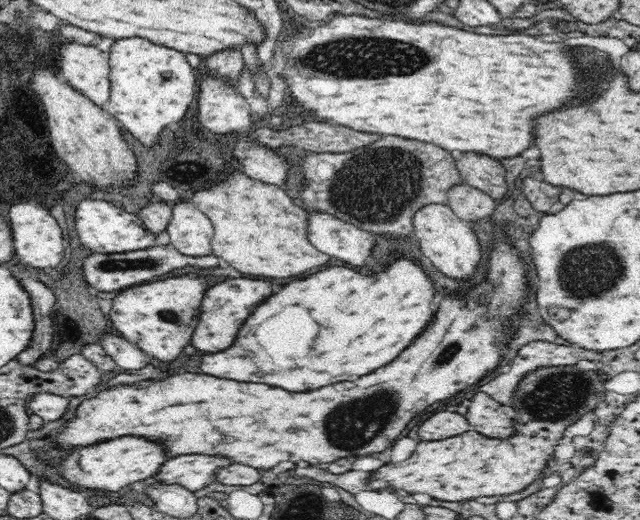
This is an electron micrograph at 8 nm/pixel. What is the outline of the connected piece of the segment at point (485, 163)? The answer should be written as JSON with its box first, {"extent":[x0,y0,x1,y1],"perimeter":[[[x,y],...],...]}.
{"extent":[456,152,511,202],"perimeter":[[[465,152],[456,161],[456,167],[463,183],[489,194],[497,202],[505,199],[511,192],[506,184],[505,167],[491,156]]]}

